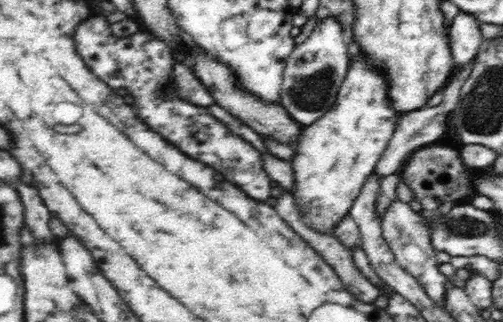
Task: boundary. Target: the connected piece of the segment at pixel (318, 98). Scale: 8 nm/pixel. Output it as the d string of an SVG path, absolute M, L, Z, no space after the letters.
M328 17L317 22L310 36L296 45L287 59L280 100L288 114L304 127L322 118L336 102L340 84L346 78L350 62L348 45L344 42L344 29L340 21Z

